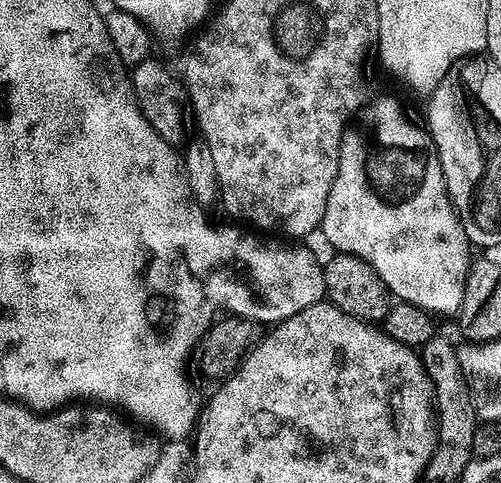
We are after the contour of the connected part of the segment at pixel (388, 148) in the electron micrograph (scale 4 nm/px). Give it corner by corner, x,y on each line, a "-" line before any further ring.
383,95
380,99
373,99
366,104
365,110
362,112
362,115
364,114
363,127
368,131
368,135
362,135
361,132
354,131
354,129
348,130
339,146
337,177
333,181
333,189
329,189
329,201
325,201
325,213
323,214
321,230
325,233
325,237
329,237
329,242
335,247
336,252
345,255
356,255
371,263
373,269
377,269
381,281
385,281
385,285
391,290
391,294
396,300
417,305
422,311
429,311
435,317
440,317
439,315
458,316
459,306
465,293
467,271
473,262
473,254
471,255
473,245
467,239
467,234
461,225
455,206
451,204
451,198
445,185
445,177
441,173
441,161
439,160
435,143
431,140
431,133
426,126
419,124
418,127
407,116
406,109
393,96

